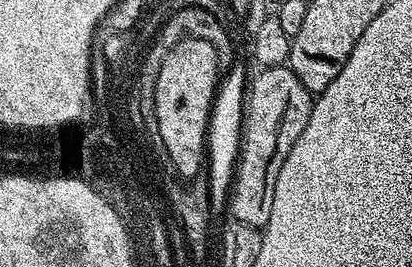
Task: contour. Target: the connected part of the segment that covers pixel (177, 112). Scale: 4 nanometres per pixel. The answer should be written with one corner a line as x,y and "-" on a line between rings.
184,39
175,45
159,69
154,85
153,115
162,138
164,154
169,163
173,162
172,170
178,174
197,177
206,166
209,113
219,84
217,70
219,64
215,49
202,39

